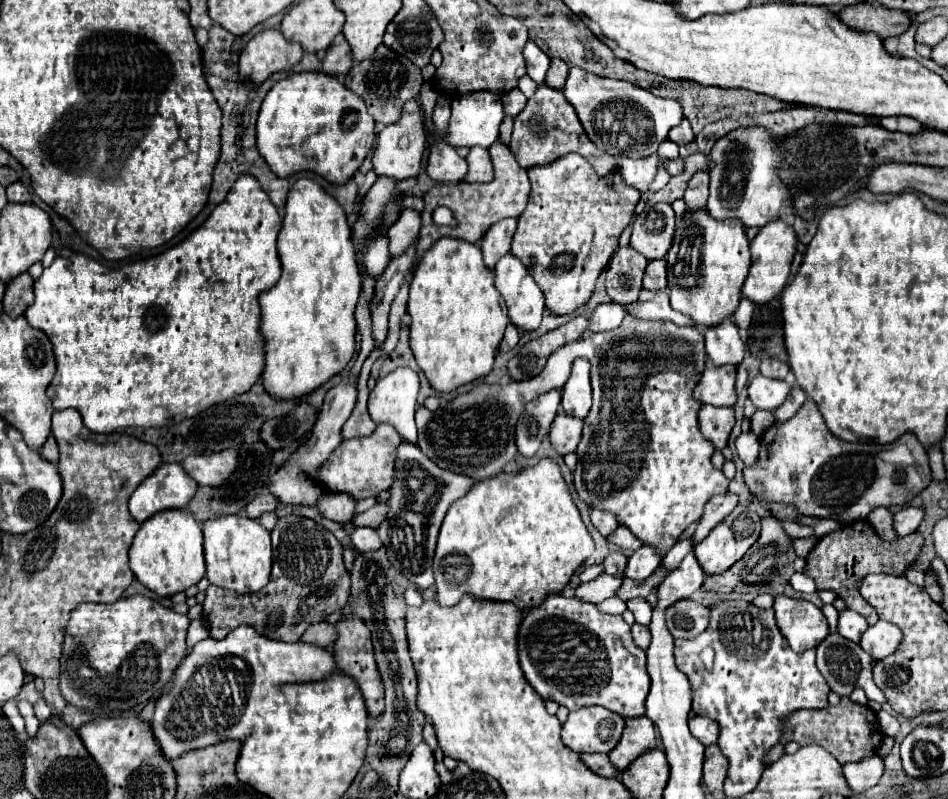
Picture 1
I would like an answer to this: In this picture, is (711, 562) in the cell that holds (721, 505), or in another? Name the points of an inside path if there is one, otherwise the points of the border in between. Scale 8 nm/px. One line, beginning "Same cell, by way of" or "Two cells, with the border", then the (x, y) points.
Two cells, with the border (693, 547), (702, 542), (739, 504)

